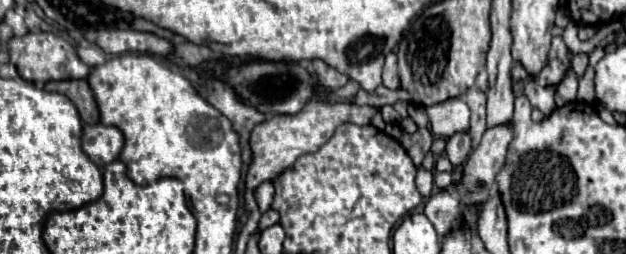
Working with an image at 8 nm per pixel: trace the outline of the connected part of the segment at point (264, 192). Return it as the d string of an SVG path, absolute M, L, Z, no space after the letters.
M268 180L268 182L262 182L256 190L254 190L254 198L256 198L256 202L258 202L258 208L260 208L260 212L264 214L268 208L270 208L270 204L272 204L272 198L274 198L274 184Z

